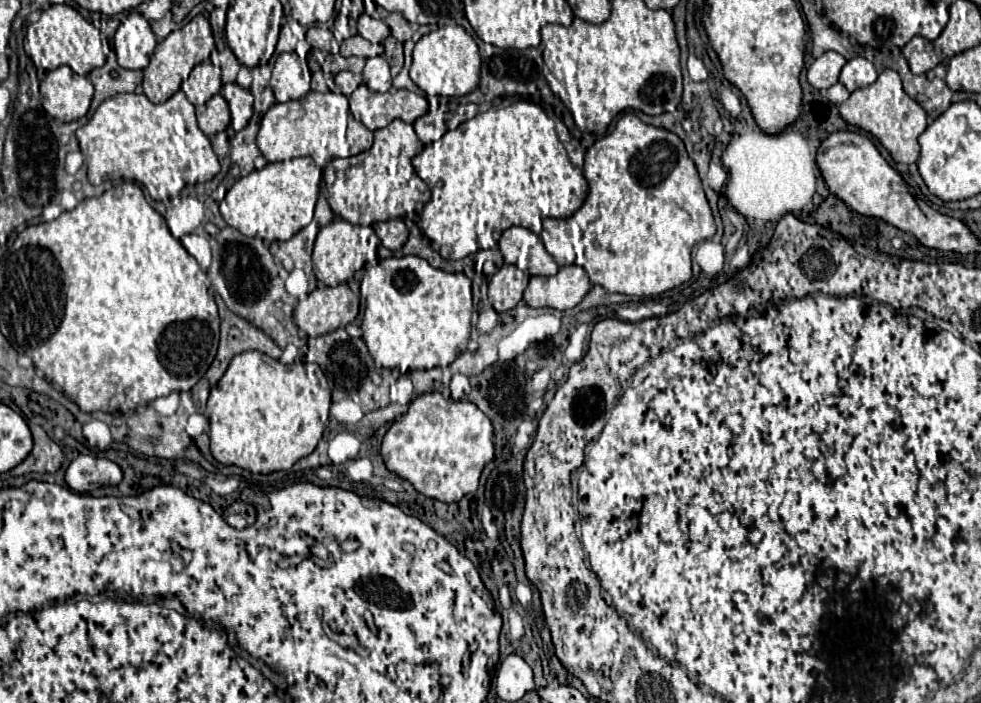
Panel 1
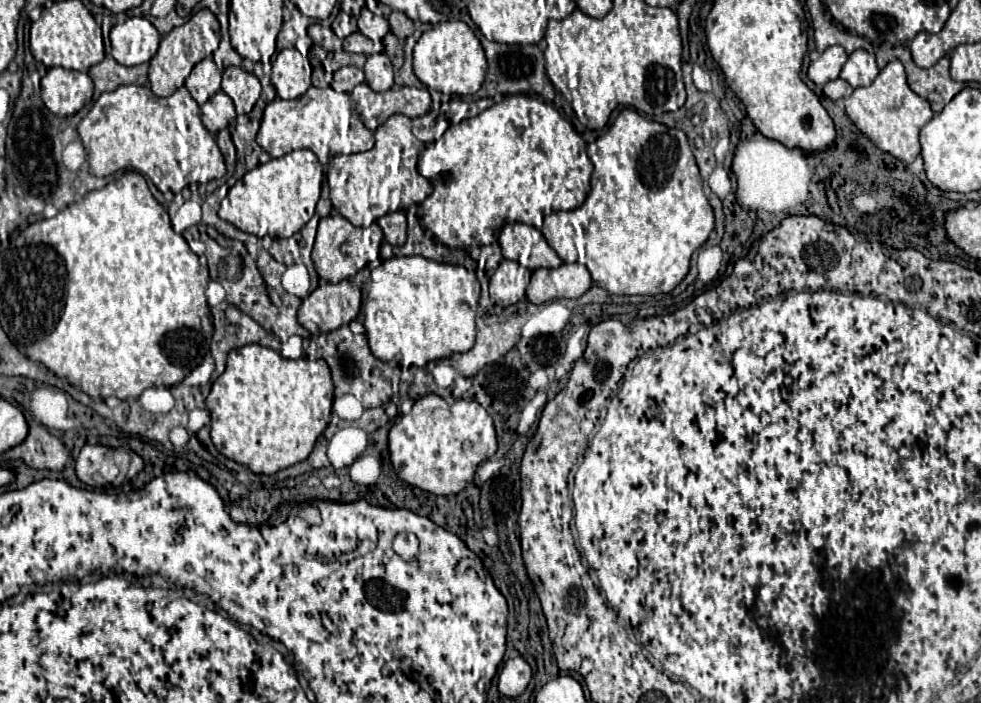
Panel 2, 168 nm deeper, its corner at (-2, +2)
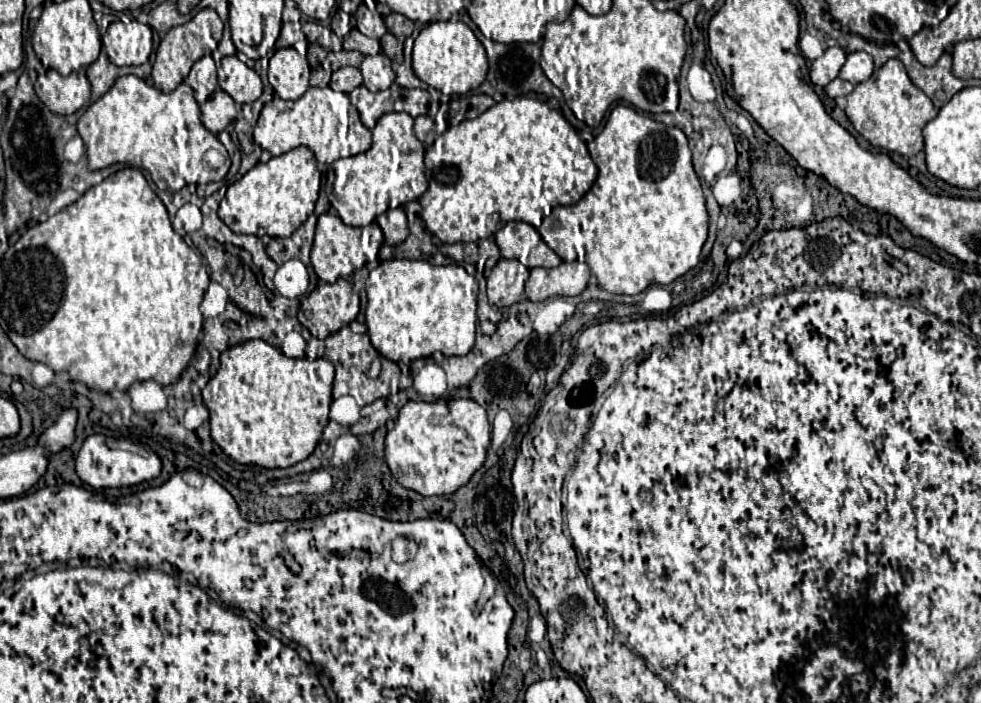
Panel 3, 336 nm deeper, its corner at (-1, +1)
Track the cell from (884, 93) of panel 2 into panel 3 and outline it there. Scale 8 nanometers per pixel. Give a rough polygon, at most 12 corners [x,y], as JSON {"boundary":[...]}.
{"boundary":[[888,60],[848,96],[846,116],[876,148],[924,148],[932,100]]}

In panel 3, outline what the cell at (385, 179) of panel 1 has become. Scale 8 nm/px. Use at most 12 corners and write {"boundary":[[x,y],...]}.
{"boundary":[[390,112],[372,148],[332,162],[325,193],[348,226],[428,190],[412,116]]}

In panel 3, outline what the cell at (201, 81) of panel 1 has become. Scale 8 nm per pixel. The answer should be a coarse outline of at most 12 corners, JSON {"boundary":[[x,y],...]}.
{"boundary":[[212,56],[192,66],[186,84],[198,104],[216,92],[216,66]]}

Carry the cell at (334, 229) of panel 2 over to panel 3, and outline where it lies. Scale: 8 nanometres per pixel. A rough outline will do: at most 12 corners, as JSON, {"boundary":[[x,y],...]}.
{"boundary":[[318,216],[314,272],[334,284],[378,258],[376,222],[352,228]]}

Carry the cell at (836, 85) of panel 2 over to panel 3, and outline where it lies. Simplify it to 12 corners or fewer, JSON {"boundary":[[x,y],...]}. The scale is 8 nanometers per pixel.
{"boundary":[[832,80],[824,92],[830,98],[848,96],[854,90],[850,82]]}

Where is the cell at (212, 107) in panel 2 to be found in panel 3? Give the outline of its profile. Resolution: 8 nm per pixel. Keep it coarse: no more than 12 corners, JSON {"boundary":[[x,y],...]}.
{"boundary":[[216,90],[202,106],[202,124],[222,132],[236,118],[236,102]]}

